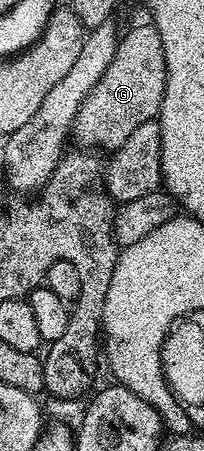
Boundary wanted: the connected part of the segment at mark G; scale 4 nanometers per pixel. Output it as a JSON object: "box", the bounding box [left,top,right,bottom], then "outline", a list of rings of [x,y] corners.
{"box":[72,22,167,150],"outline":[[[152,22],[135,25],[126,36],[124,33],[118,39],[111,66],[107,66],[99,82],[87,94],[83,106],[79,106],[79,114],[75,114],[73,122],[72,139],[77,139],[81,146],[98,144],[108,150],[123,146],[123,142],[143,126],[143,122],[158,119],[166,82],[167,66],[159,30]]]}

